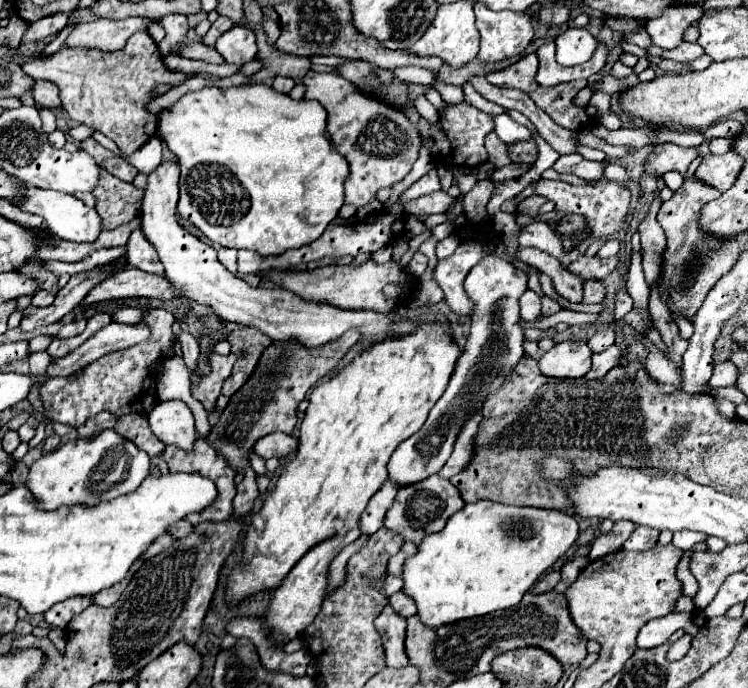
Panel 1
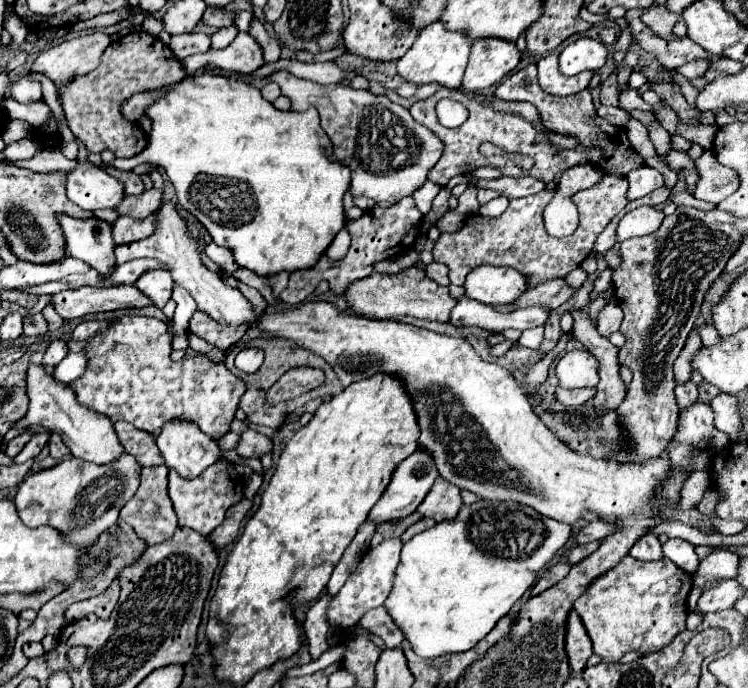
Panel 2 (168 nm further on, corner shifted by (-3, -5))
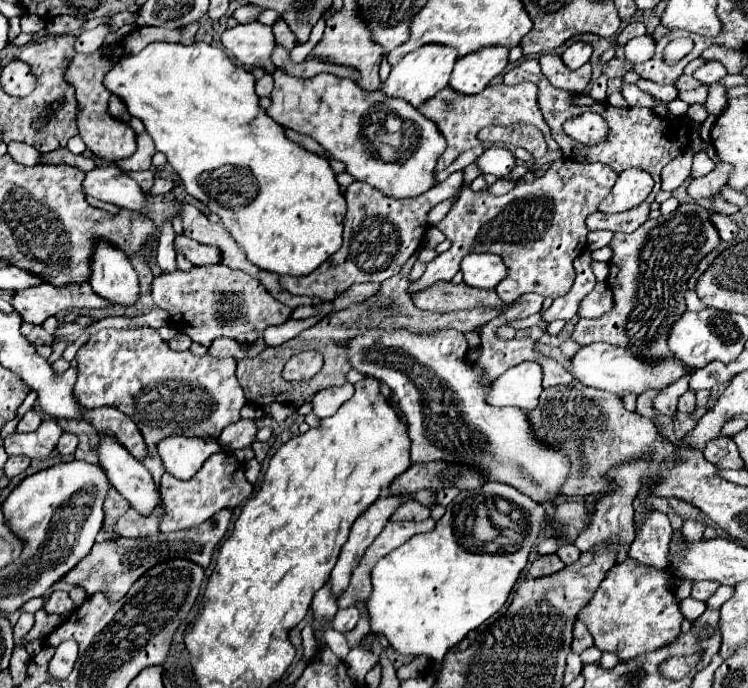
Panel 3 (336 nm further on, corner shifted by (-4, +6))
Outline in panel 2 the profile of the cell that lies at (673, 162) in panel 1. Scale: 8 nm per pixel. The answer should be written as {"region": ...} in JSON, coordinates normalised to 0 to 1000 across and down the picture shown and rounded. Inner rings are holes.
{"region":[[[856,241],[848,244],[845,250],[840,250],[837,256],[842,273],[840,273],[840,291],[850,291],[858,288],[869,279],[874,279],[877,273],[888,270],[888,253],[872,241]]]}

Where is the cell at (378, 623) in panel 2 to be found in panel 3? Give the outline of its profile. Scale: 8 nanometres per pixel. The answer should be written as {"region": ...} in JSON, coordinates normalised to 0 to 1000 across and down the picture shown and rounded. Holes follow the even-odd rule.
{"region":[[[475,882],[453,885],[448,900],[445,900],[445,914],[456,917],[456,920],[464,920],[477,908],[477,903],[480,903],[480,888]]]}

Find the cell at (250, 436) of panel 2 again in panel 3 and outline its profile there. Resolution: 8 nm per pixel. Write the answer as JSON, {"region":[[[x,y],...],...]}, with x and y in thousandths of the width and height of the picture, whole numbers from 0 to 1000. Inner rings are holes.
{"region":[[[320,609],[317,615],[306,618],[298,624],[298,629],[290,635],[290,644],[303,653],[303,656],[314,656],[314,653],[328,653],[338,644],[344,629],[344,618],[336,609]]]}

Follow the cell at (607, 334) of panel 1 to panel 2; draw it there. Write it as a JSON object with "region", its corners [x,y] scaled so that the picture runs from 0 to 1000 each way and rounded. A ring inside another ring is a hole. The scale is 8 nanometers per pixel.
{"region":[[[810,442],[810,448],[805,448],[805,453],[799,456],[799,483],[813,491],[816,485],[821,485],[829,477],[832,468],[832,451],[826,442]]]}

